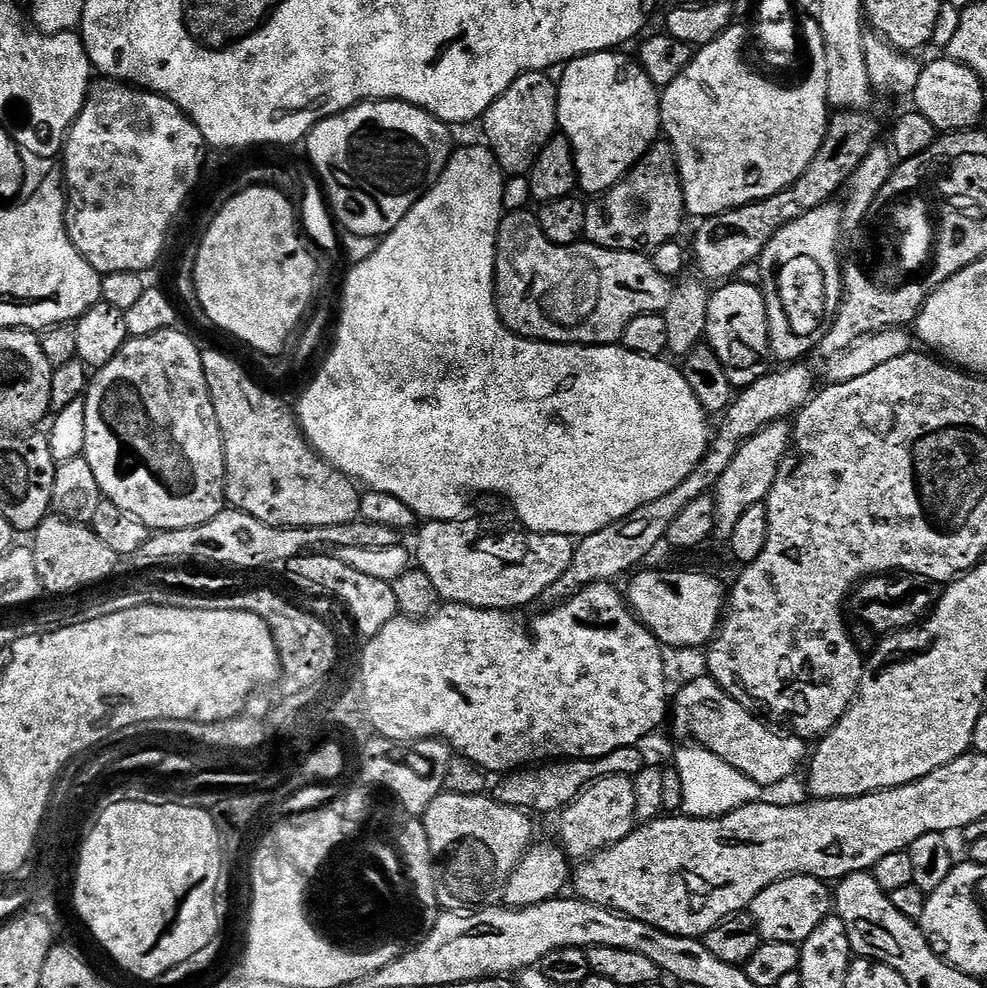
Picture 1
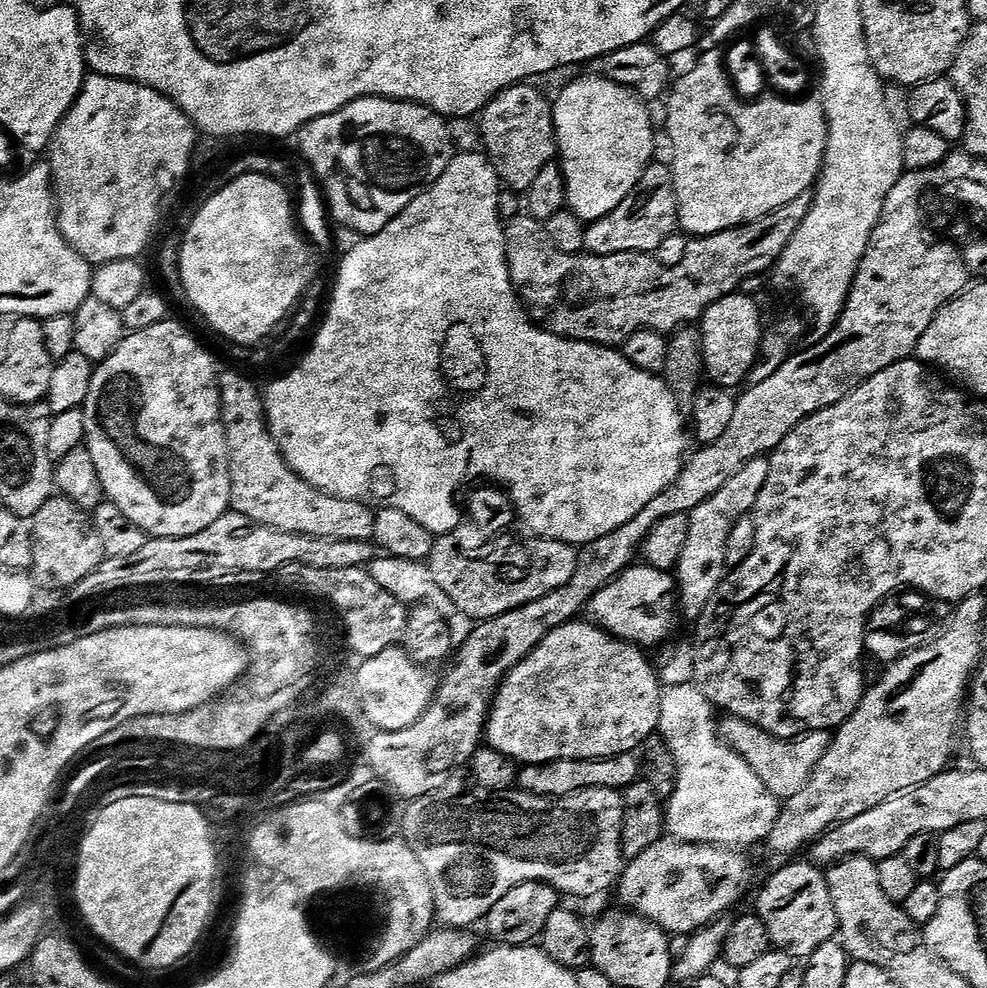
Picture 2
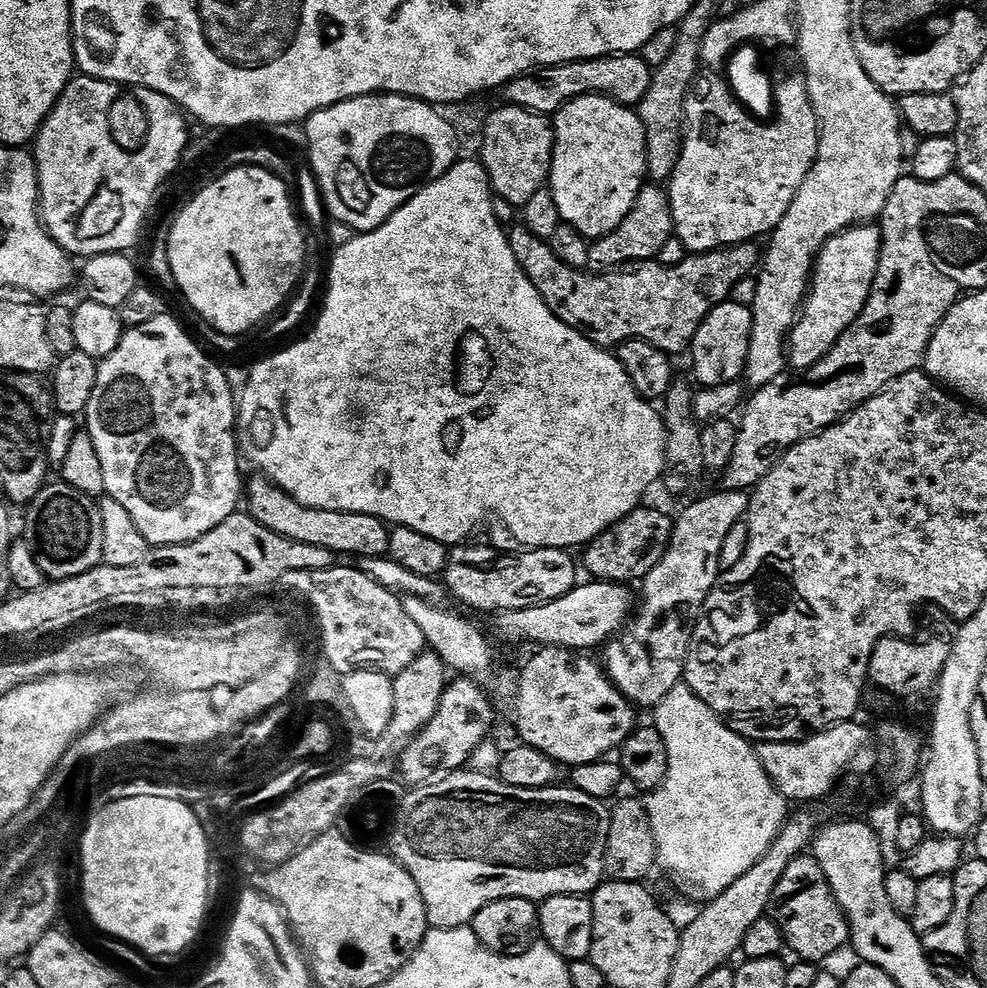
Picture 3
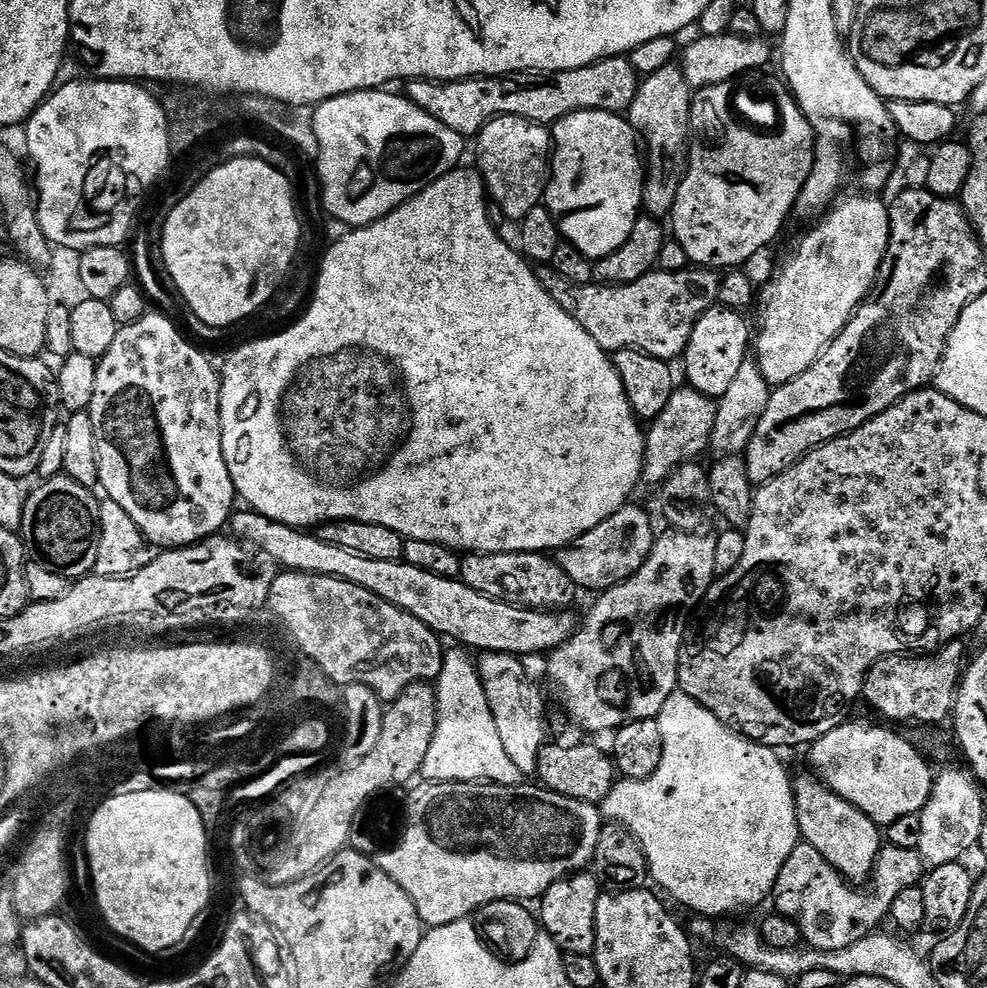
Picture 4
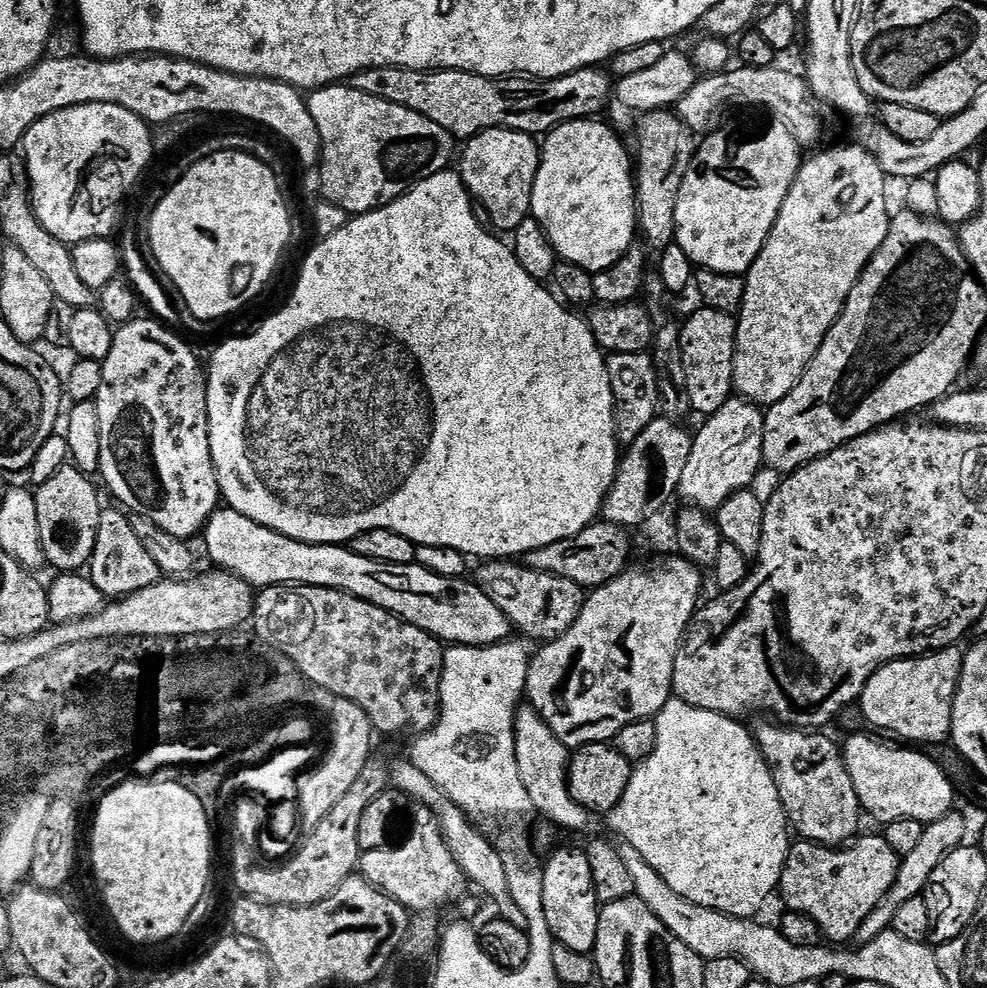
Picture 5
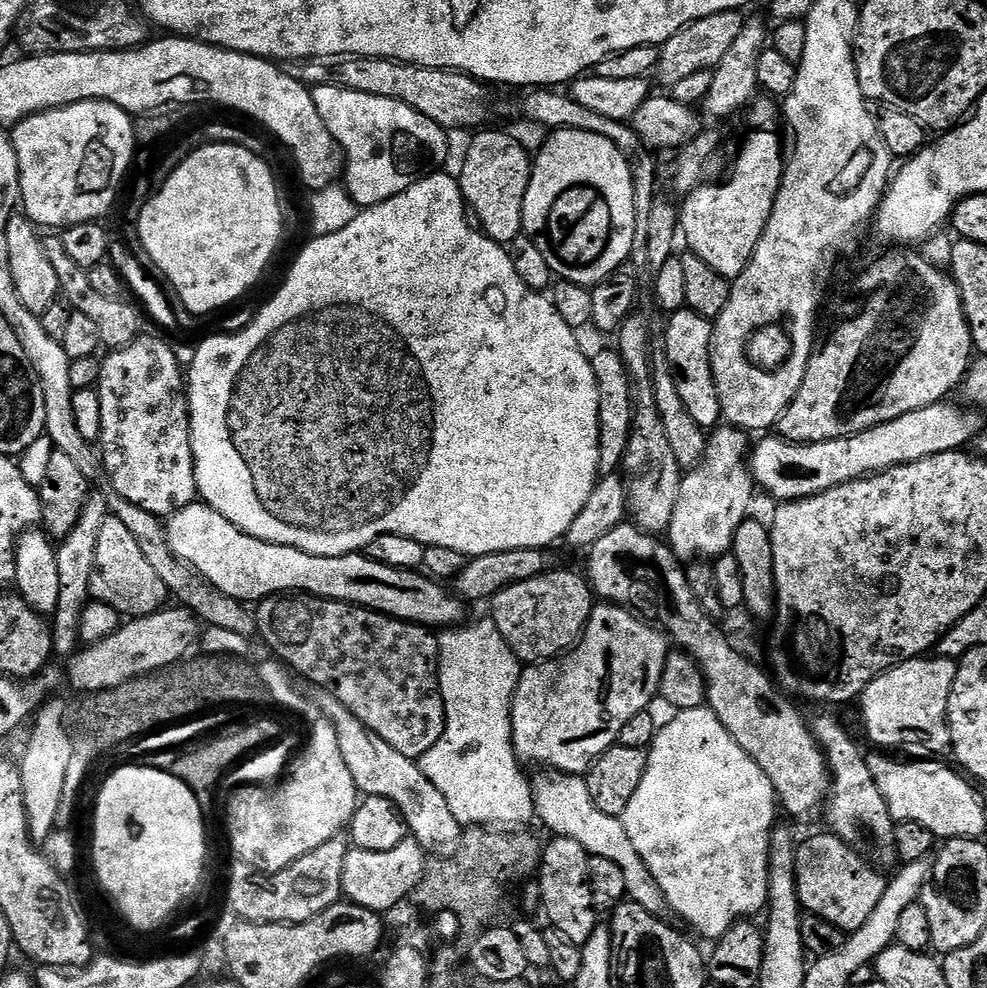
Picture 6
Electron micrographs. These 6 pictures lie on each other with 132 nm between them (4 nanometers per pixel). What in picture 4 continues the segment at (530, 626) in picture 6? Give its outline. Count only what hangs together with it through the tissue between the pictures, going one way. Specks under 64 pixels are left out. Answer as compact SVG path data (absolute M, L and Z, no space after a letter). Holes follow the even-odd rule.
M489 552L468 554L460 561L459 579L484 596L522 608L564 610L572 600L574 585L551 555L538 552Z

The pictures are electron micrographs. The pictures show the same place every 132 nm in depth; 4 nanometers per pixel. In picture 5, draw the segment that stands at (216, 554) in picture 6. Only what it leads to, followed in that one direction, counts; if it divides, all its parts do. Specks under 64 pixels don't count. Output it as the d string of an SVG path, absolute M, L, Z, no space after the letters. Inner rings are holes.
M221 506L210 517L204 526L202 541L208 556L217 569L232 572L242 578L253 589L268 590L273 586L295 586L309 584L319 588L333 588L351 596L362 598L374 606L382 606L382 610L401 616L406 622L426 630L441 642L452 646L472 644L481 648L484 644L500 644L513 635L514 629L506 614L494 606L494 602L480 589L480 585L468 578L451 580L442 578L420 564L383 564L370 558L362 558L352 553L351 547L339 544L303 544L297 540L286 538L269 528L263 528L258 522L246 518L246 514L238 514L238 510Z

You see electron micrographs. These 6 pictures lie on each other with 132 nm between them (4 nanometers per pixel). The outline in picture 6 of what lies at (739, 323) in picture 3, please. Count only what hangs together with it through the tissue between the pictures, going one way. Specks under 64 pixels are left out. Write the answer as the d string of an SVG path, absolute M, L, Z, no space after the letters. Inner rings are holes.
M681 310L667 317L668 329L664 332L662 349L668 357L674 386L679 398L694 422L705 430L712 430L721 423L722 409L720 395L716 389L716 379L711 372L711 336L713 321L702 318L696 312Z

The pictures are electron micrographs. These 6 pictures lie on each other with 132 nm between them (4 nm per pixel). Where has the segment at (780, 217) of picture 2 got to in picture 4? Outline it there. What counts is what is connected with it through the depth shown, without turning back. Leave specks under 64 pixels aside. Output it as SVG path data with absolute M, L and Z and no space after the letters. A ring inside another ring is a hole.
M548 266L541 267L538 275L554 302L566 314L570 314L570 318L578 322L578 326L582 326L582 330L586 330L586 334L590 334L590 338L594 338L594 342L598 342L604 352L615 354L627 348L637 348L640 352L669 362L679 361L683 357L696 319L706 314L706 310L717 307L722 279L719 271L699 266L689 266L680 272L653 270L638 278L638 282L629 284L575 284L563 280Z

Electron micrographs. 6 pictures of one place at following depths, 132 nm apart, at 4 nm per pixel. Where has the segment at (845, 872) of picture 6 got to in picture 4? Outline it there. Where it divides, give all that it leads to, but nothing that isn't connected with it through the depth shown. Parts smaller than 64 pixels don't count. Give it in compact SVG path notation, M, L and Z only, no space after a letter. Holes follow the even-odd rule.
M799 843L796 849L786 858L782 870L778 874L776 884L772 887L771 899L776 900L775 911L779 915L790 918L798 926L803 943L809 948L815 948L818 952L833 952L834 950L846 950L846 946L854 946L862 938L873 935L876 928L883 920L889 919L892 911L892 900L902 894L902 890L915 888L923 881L926 875L926 865L919 851L915 848L899 848L893 844L888 844L886 848L886 860L888 856L888 892L876 892L873 896L863 896L860 892L855 892L853 885L845 881L814 846L806 843Z

